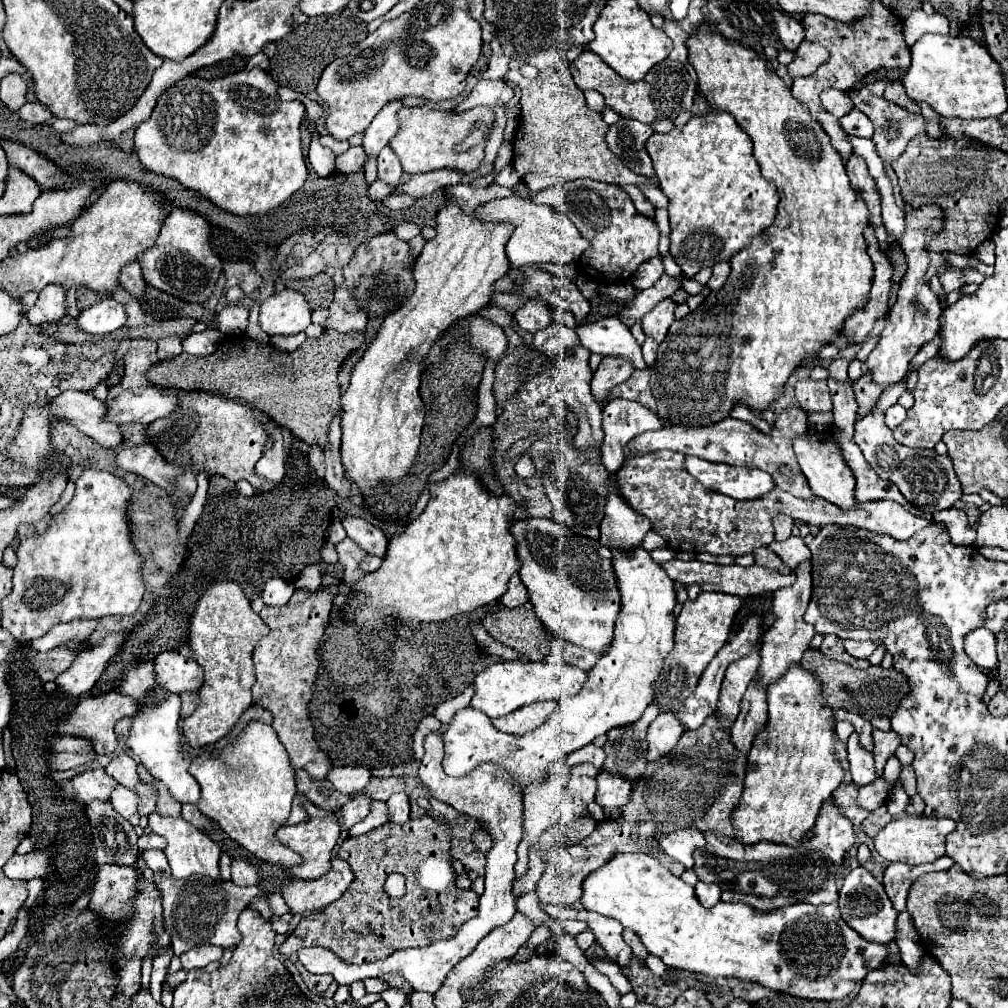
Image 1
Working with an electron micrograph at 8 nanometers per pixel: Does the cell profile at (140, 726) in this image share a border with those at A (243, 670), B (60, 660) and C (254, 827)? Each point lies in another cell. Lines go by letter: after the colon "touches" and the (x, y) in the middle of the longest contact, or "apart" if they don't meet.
A: touches (181, 737)
B: apart
C: touches (195, 780)

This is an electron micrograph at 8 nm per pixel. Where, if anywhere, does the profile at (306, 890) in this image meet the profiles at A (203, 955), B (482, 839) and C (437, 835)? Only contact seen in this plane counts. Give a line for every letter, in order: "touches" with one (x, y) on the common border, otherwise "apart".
A: apart
B: apart
C: touches (348, 886)

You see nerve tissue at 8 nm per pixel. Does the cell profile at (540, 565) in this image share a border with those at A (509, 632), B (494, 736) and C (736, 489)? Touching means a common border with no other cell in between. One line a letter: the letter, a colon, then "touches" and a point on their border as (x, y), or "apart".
A: touches (537, 616)
B: touches (620, 602)
C: apart

